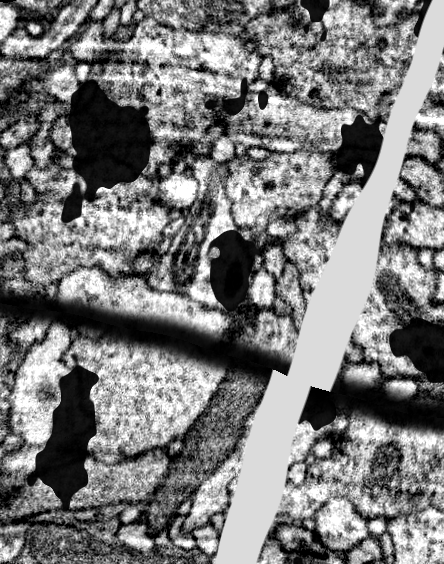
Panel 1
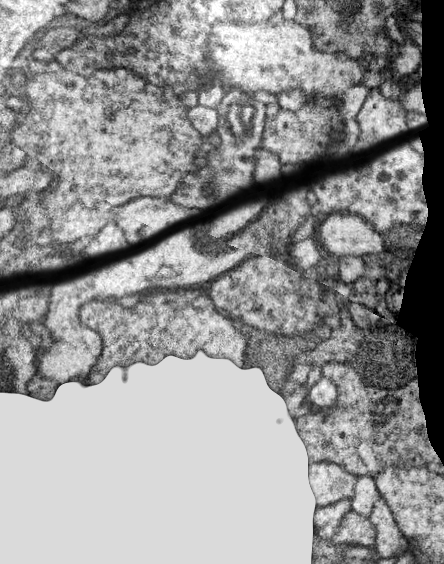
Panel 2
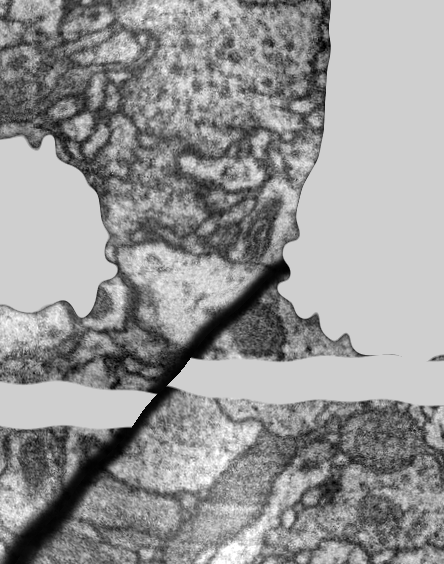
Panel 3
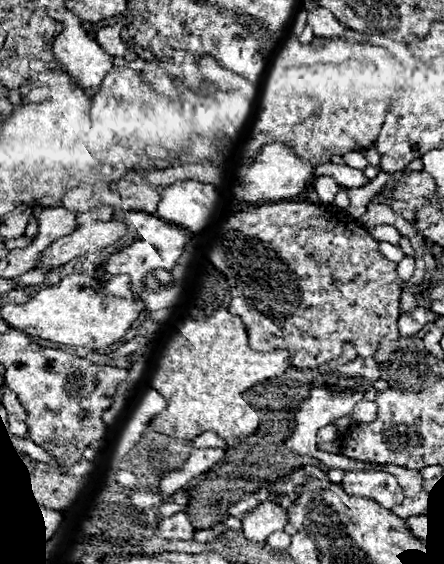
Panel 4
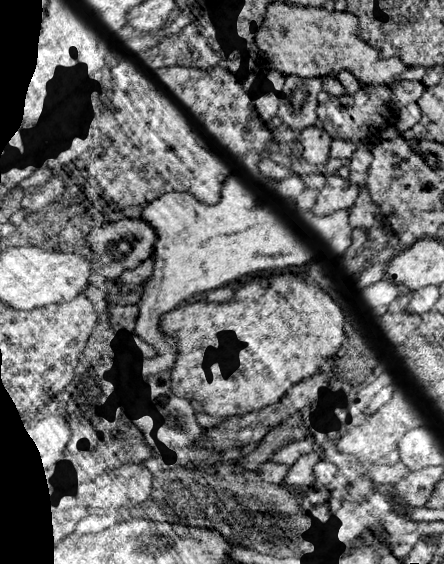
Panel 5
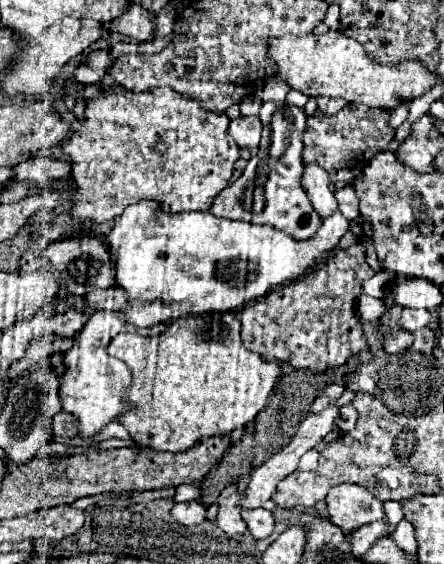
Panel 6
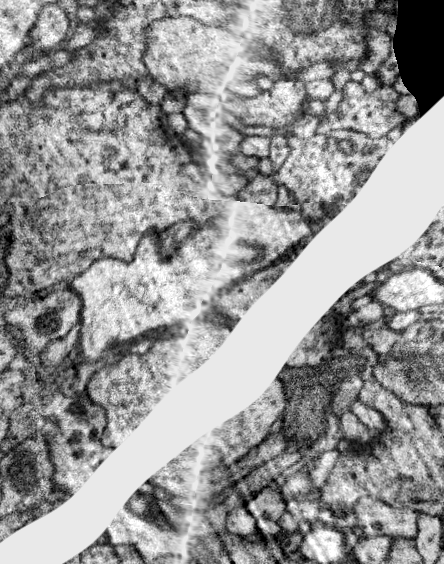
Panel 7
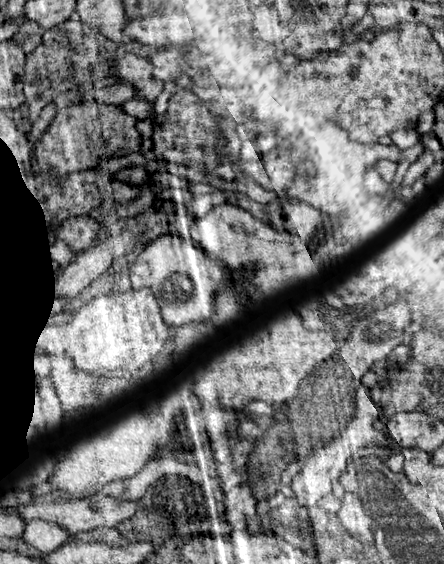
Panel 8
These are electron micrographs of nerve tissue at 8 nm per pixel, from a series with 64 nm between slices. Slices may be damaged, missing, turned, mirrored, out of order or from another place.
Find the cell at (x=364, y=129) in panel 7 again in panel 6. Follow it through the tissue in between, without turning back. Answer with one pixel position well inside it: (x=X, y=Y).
(x=420, y=149)

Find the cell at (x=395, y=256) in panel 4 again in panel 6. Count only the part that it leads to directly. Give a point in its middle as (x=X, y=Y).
(x=378, y=286)

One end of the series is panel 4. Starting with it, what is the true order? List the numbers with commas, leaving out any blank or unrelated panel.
4, 8, 3, 1, 6, 2, 5, 7

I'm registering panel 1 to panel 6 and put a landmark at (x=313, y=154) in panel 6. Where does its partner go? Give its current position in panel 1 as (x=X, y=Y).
(x=241, y=207)

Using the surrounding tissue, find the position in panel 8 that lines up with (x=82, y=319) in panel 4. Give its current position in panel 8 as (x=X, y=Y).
(x=123, y=338)

